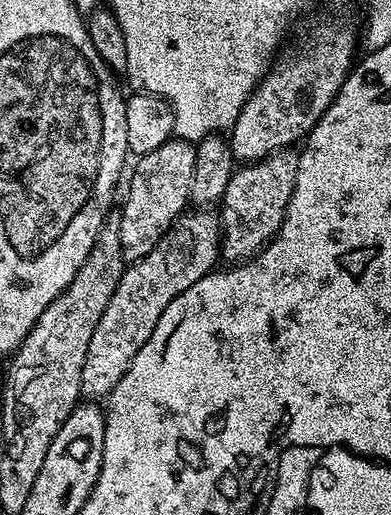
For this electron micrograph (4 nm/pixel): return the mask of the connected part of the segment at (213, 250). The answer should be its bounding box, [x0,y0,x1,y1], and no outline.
[81,207,221,398]

